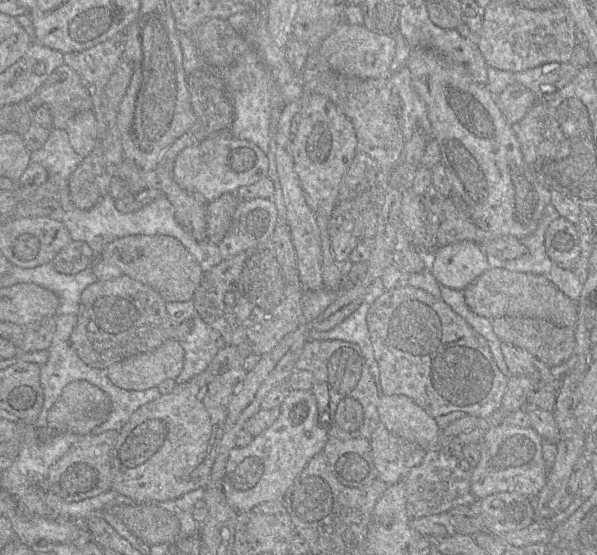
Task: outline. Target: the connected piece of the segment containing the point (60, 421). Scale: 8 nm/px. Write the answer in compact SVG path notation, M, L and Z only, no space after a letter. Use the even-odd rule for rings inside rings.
M86 380L69 383L48 413L47 426L59 433L88 435L112 410L110 397Z

